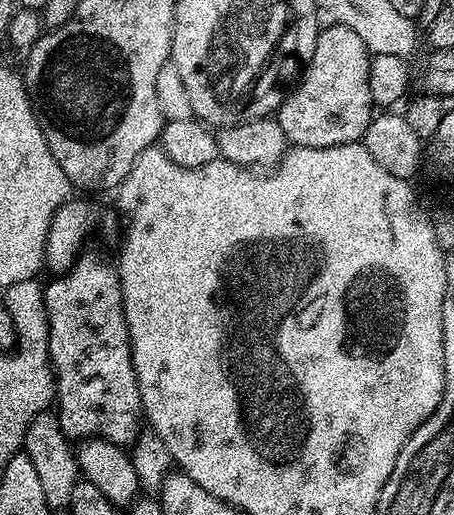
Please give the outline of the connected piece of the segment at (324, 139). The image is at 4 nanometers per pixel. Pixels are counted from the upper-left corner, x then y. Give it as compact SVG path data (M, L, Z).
M327 24L316 39L316 51L304 67L300 80L283 96L276 110L276 119L284 130L287 142L294 147L336 147L353 141L361 142L370 126L372 102L368 91L368 67L372 54L364 47L364 39L343 25Z

